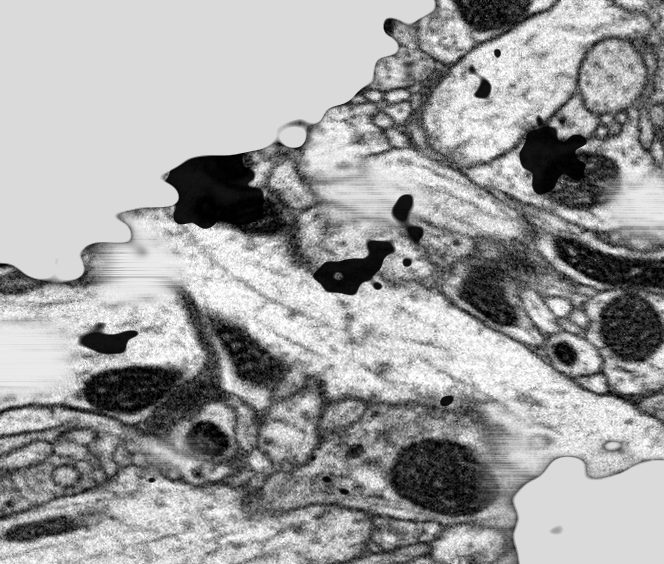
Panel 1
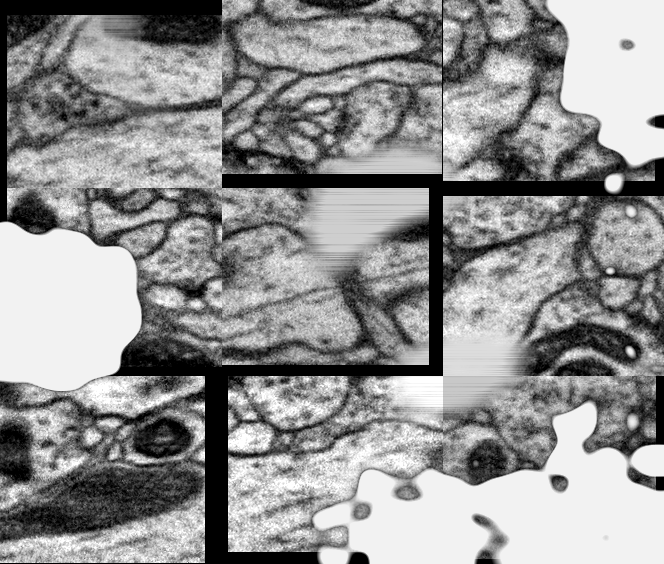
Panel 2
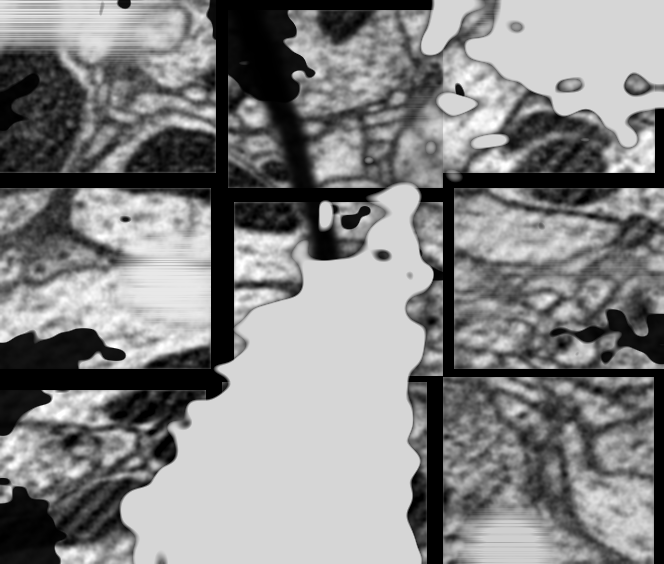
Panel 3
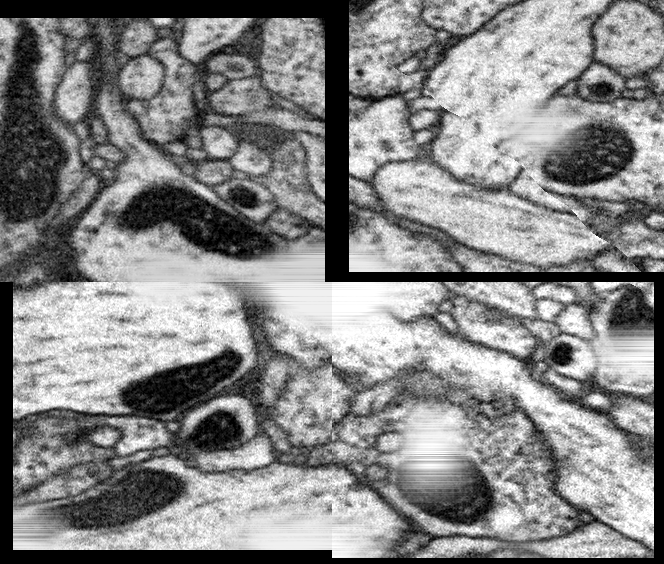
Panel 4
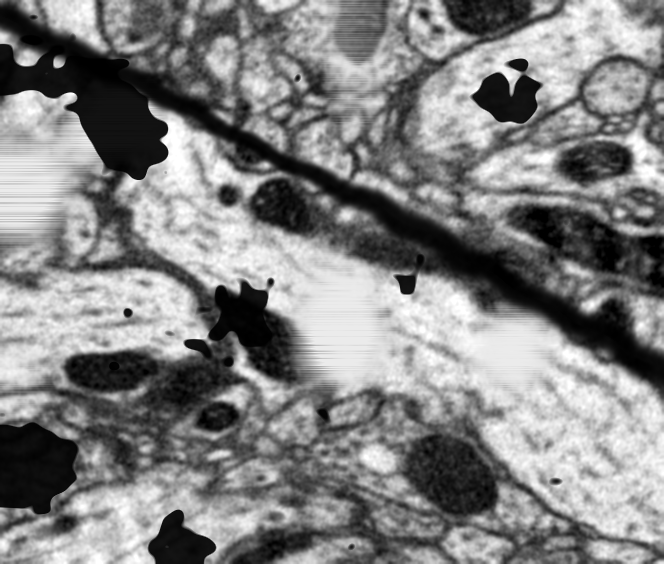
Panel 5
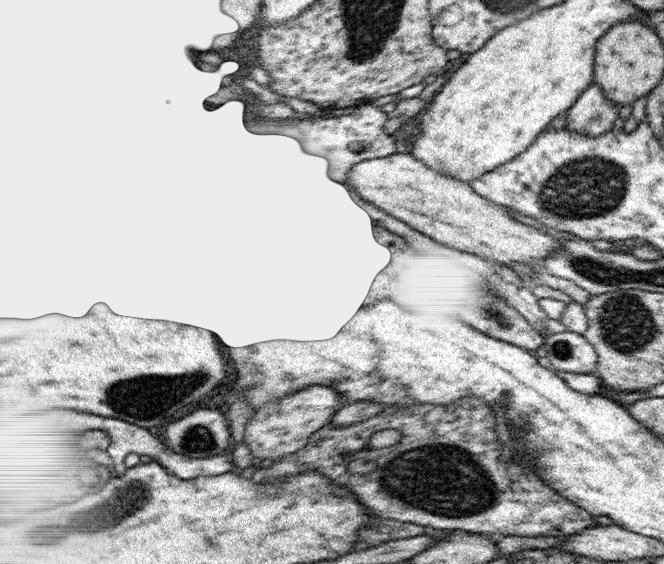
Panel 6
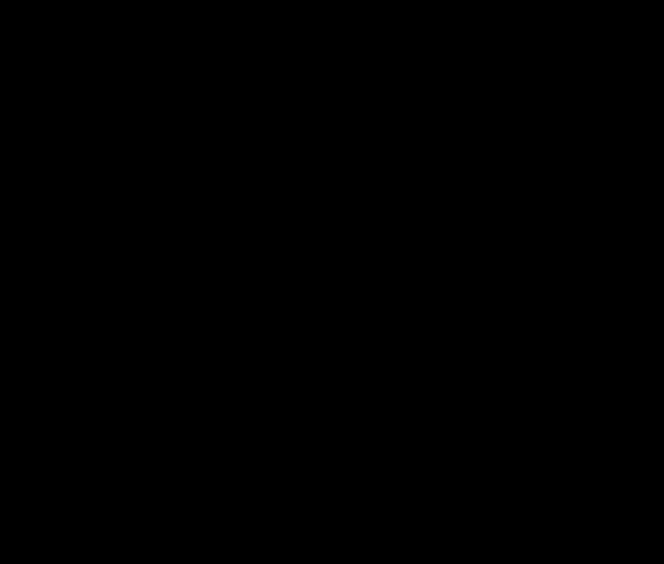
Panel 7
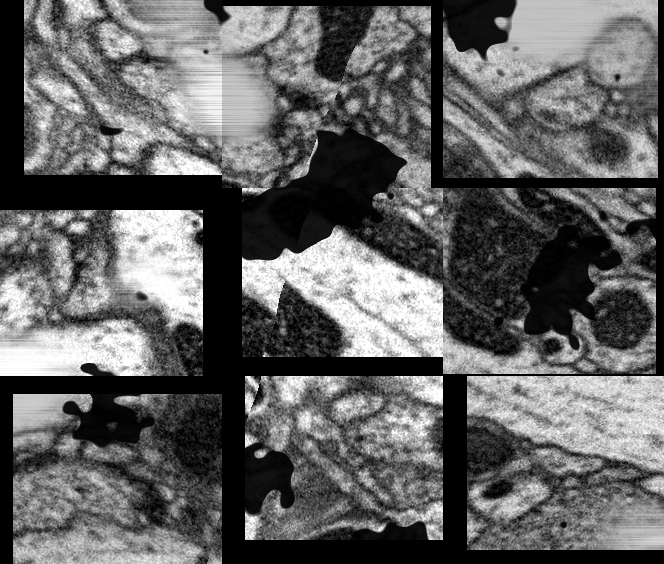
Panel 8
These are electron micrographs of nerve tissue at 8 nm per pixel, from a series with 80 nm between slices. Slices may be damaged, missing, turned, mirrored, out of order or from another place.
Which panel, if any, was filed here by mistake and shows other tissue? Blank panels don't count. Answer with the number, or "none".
none

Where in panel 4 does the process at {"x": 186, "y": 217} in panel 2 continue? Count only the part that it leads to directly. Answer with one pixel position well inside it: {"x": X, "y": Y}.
{"x": 164, "y": 119}

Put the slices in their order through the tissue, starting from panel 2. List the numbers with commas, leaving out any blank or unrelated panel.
2, 3, 4, 6, 1, 5, 8

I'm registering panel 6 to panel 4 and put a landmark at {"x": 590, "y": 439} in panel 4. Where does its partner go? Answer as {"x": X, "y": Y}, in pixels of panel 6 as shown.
{"x": 600, "y": 433}

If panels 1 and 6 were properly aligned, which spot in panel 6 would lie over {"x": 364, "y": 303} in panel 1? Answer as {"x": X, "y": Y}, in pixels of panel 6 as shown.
{"x": 382, "y": 320}

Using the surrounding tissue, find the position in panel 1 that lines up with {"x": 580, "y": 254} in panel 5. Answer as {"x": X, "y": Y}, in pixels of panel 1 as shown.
{"x": 583, "y": 264}

